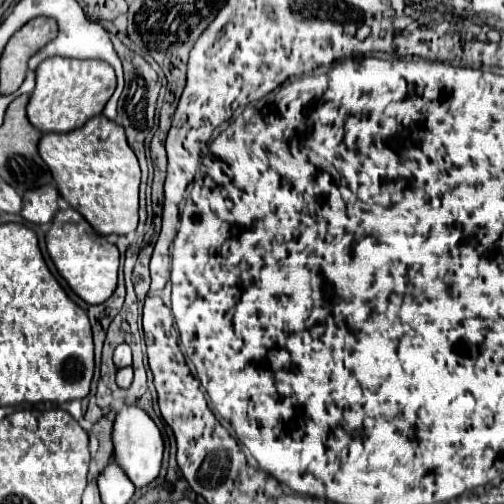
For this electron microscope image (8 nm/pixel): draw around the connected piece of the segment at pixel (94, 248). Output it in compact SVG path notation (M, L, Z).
M72 207L58 211L52 219L52 227L46 233L46 249L58 269L58 273L66 279L72 291L86 301L88 305L104 303L112 291L116 289L118 279L118 249L114 243L108 243L102 235L98 235L90 223Z

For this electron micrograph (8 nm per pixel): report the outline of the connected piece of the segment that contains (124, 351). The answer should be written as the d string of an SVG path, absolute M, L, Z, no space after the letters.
M126 343L118 345L116 351L114 351L114 365L116 369L118 367L128 367L132 363L132 353L130 353L130 347Z

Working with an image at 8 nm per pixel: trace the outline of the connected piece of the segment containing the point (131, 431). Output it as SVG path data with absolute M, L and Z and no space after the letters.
M130 405L122 407L116 413L112 439L114 439L114 457L118 459L120 467L126 471L126 475L130 475L130 479L136 487L144 487L158 477L162 453L164 453L164 443L162 443L162 435L158 431L158 427L142 409L130 407Z

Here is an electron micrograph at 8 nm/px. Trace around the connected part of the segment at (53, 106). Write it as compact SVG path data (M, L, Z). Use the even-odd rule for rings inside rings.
M48 57L38 65L36 87L26 105L26 113L30 123L42 133L74 131L76 127L82 127L88 119L102 113L114 89L116 89L114 69L104 61Z

